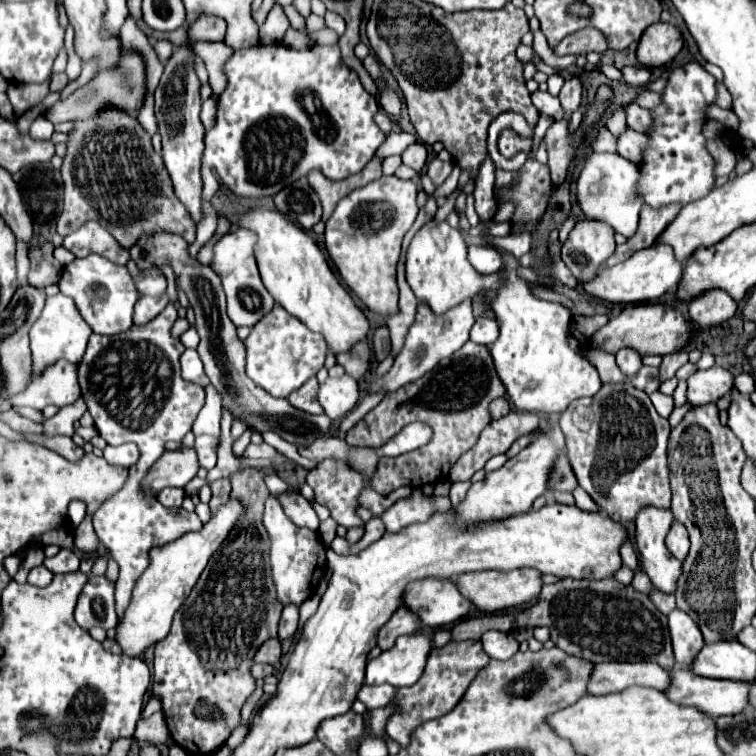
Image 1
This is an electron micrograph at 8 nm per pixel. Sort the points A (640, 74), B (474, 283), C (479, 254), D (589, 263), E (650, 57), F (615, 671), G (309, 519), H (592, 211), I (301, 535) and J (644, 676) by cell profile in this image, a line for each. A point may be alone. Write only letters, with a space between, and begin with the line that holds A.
A
B
C
D
E
F J
G
H
I

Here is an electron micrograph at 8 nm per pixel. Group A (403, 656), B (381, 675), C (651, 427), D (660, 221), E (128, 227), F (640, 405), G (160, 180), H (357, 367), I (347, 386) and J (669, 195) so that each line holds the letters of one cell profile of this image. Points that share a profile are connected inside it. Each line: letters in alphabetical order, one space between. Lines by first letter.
A B
C F
D
E G
H
I
J

